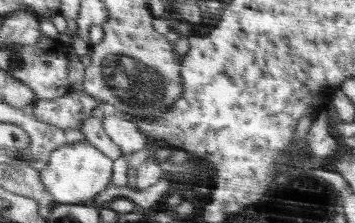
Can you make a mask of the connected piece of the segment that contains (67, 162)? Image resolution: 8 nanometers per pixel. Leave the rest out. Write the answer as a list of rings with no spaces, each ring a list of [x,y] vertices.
[[[83,140],[56,149],[51,164],[47,165],[47,169],[41,171],[40,175],[47,190],[54,196],[53,204],[84,204],[109,186],[112,162],[109,156],[99,151],[92,143]]]

